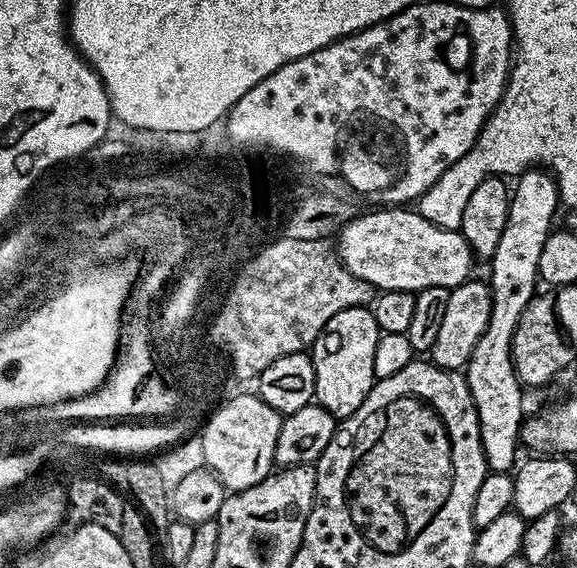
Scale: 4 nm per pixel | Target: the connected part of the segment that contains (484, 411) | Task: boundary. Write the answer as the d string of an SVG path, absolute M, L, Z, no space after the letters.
M534 167L520 174L516 181L517 186L512 186L509 198L507 223L503 227L503 235L499 235L499 247L495 247L490 264L493 266L487 276L493 299L490 319L463 369L479 415L485 460L494 473L509 473L518 460L517 449L523 424L523 386L517 379L517 367L513 363L513 336L527 303L538 292L539 255L543 251L543 243L547 243L547 235L554 228L553 216L559 210L557 183L548 172Z

